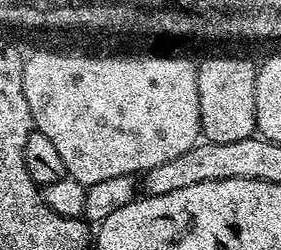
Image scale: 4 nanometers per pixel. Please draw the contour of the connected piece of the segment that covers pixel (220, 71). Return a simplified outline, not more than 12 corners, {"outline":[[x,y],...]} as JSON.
{"outline":[[257,64],[197,66],[200,129],[207,142],[257,134]]}

